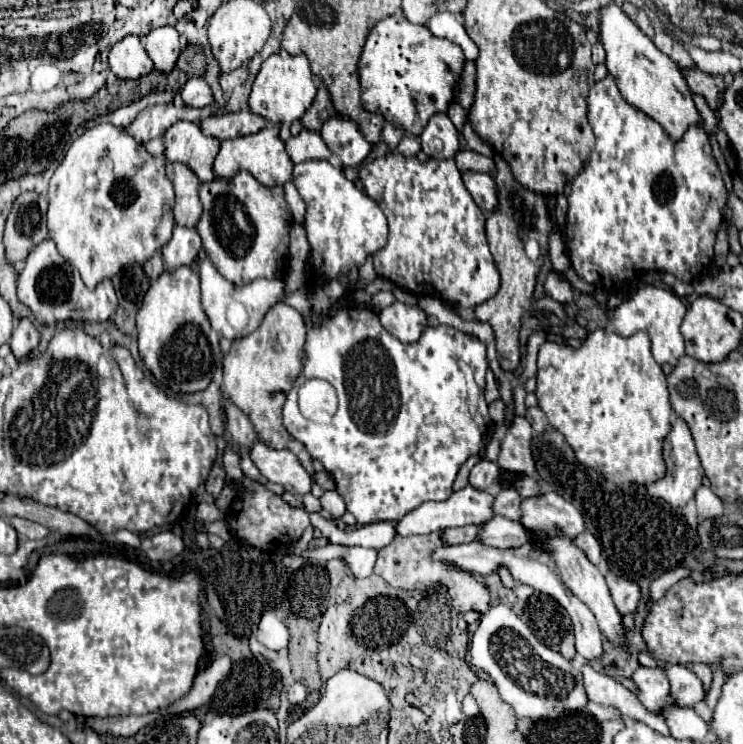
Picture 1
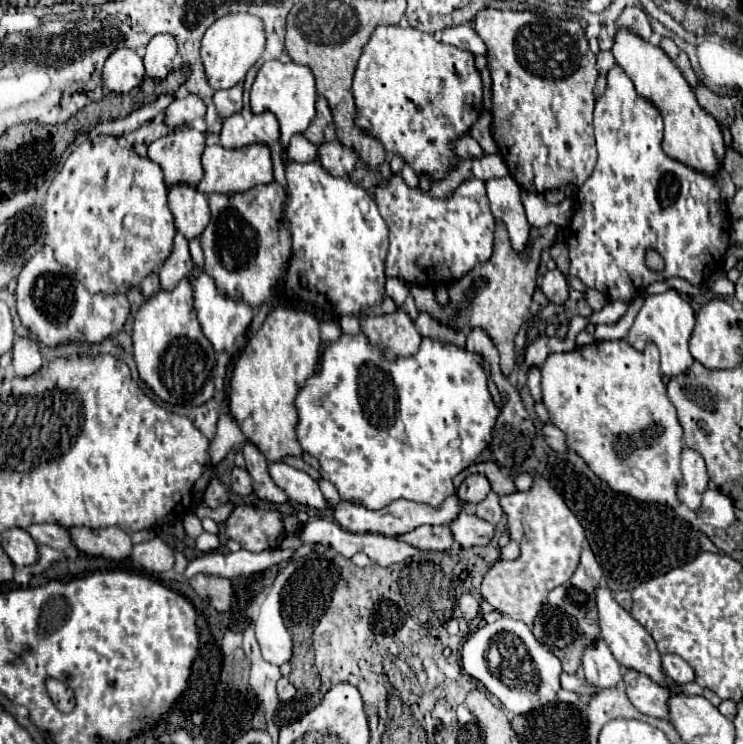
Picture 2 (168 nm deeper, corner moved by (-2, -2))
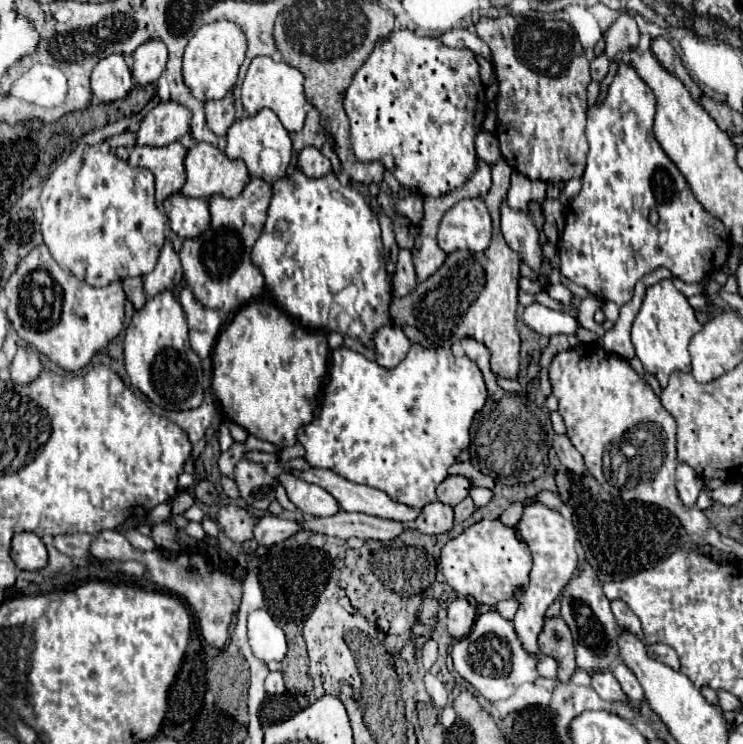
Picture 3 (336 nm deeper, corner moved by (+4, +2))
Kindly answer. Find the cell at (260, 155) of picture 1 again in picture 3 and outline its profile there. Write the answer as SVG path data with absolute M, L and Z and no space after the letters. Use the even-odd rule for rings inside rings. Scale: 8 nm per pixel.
M199 142L195 148L191 148L187 152L185 172L187 172L187 182L181 192L191 198L209 198L213 194L235 198L243 192L243 188L251 180L251 174L243 160L229 160L219 148L207 144L207 142Z

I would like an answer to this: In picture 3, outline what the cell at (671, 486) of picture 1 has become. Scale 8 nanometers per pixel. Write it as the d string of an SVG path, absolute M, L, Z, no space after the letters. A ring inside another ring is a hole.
M679 462L677 464L677 490L679 490L681 500L687 506L695 506L701 488L703 488L703 480L697 476L697 472L689 464Z

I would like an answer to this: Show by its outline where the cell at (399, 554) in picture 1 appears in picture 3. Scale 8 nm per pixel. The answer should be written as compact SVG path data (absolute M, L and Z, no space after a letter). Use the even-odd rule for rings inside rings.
M453 598L447 606L449 616L447 616L447 628L453 638L463 638L471 630L475 622L475 608L469 604L467 598Z

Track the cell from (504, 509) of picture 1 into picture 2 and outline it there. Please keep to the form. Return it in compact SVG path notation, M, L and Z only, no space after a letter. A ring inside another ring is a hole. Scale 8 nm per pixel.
M489 492L489 496L487 496L483 502L477 504L475 514L477 514L479 518L491 522L491 524L497 524L499 518L503 516L503 510L501 510L501 506L499 506L499 496L497 496L495 492Z

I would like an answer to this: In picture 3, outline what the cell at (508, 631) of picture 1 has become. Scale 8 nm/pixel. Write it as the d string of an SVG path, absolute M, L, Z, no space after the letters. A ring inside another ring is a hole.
M497 612L481 614L475 620L471 632L453 642L451 658L457 674L465 678L489 702L507 700L517 692L521 684L535 682L539 678L539 658L523 648L523 642L519 640L511 620Z

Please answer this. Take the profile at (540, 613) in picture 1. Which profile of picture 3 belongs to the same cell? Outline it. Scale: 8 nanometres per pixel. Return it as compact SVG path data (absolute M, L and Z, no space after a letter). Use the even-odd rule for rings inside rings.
M559 616L545 618L543 630L539 634L539 648L543 654L557 660L557 664L559 664L557 678L561 682L565 682L573 676L573 672L577 670L573 638L571 638L571 630Z

